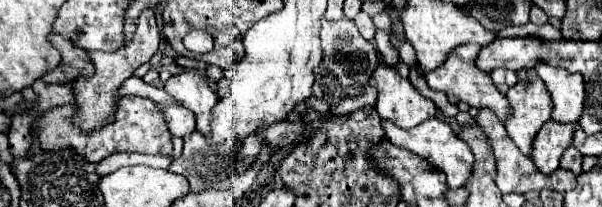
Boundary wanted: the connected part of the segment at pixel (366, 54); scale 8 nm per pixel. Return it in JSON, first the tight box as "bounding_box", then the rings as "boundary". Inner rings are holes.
{"bounding_box":[315,18,379,116],"boundary":[[[321,18],[321,46],[323,46],[323,60],[315,68],[315,80],[323,88],[323,100],[331,106],[331,114],[343,116],[363,106],[375,106],[377,92],[365,90],[369,86],[373,70],[379,64],[379,56],[373,42],[365,40],[357,32],[353,20],[349,18],[341,18],[341,20]],[[337,86],[341,86],[343,90],[337,90]]]}

